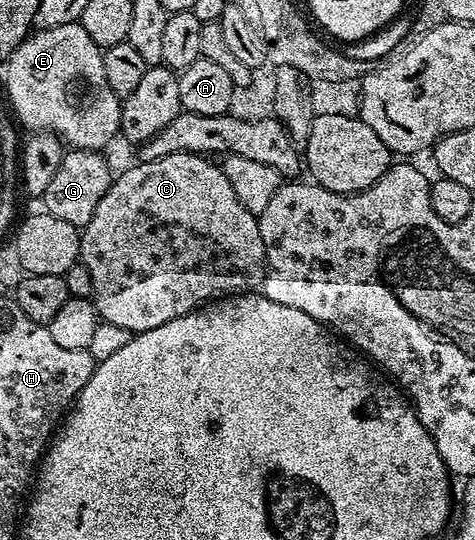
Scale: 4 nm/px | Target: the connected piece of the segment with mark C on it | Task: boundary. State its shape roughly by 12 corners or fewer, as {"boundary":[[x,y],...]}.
{"boundary":[[198,152],[135,162],[81,229],[102,323],[251,294],[256,213]]}

